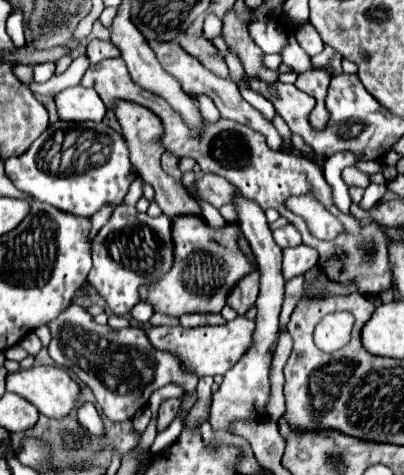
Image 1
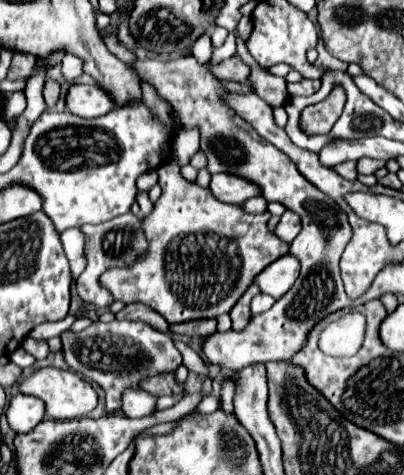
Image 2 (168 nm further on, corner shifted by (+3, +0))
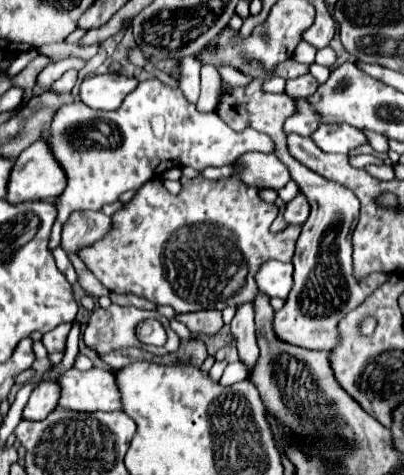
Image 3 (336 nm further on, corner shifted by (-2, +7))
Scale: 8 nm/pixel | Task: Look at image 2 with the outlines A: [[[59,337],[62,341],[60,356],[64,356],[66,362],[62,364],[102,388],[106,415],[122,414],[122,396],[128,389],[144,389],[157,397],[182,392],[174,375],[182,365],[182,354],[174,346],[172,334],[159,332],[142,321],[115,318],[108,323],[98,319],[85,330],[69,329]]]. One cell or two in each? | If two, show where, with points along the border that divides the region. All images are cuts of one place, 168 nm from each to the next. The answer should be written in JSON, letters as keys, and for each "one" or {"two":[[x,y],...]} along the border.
{"A":{"two":[[173,373],[167,372],[146,378],[140,384],[141,388]]}}

